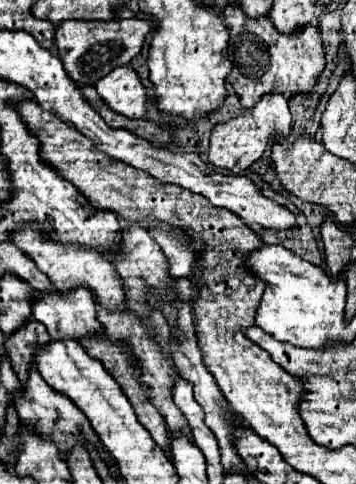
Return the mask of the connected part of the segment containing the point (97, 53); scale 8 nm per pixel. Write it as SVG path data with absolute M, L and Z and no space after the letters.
M66 20L56 26L56 46L58 58L64 64L66 74L78 86L94 86L96 80L112 72L112 68L128 64L142 48L146 34L152 30L152 24L146 20L110 20L110 22L84 22L84 20Z

